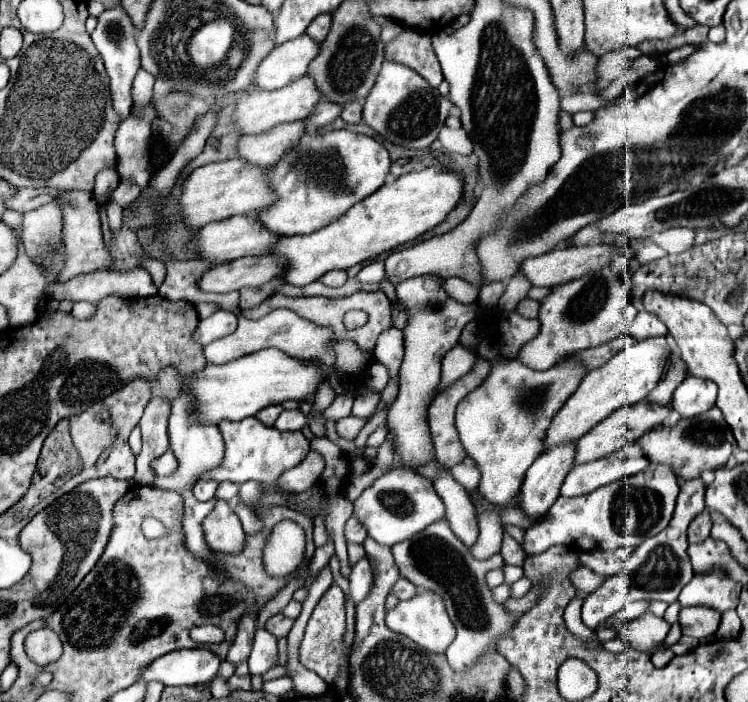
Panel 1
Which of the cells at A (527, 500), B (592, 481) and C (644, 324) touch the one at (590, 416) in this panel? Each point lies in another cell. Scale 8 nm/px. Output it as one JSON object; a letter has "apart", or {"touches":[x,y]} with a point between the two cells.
{"A":{"touches":[558,445]},"B":"apart","C":{"touches":[655,337]}}

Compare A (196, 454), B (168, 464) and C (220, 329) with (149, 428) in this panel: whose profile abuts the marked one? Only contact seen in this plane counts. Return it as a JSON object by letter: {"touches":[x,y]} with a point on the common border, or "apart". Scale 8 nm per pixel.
{"A":{"touches":[167,427]},"B":{"touches":[153,460]},"C":"apart"}

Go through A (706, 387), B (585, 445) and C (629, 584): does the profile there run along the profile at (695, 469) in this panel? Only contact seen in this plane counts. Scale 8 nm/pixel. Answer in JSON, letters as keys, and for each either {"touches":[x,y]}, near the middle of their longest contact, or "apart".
{"A":{"touches":[698,415]},"B":{"touches":[647,432]},"C":{"touches":[691,478]}}

